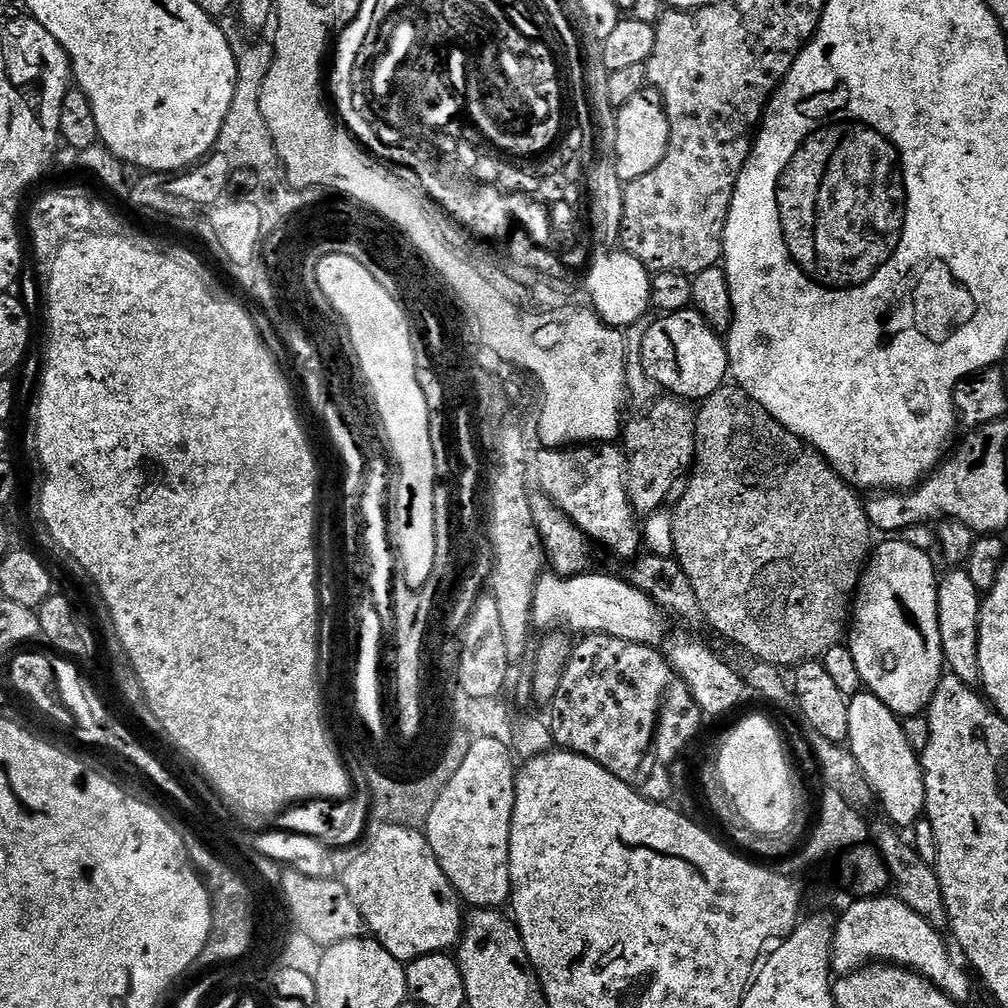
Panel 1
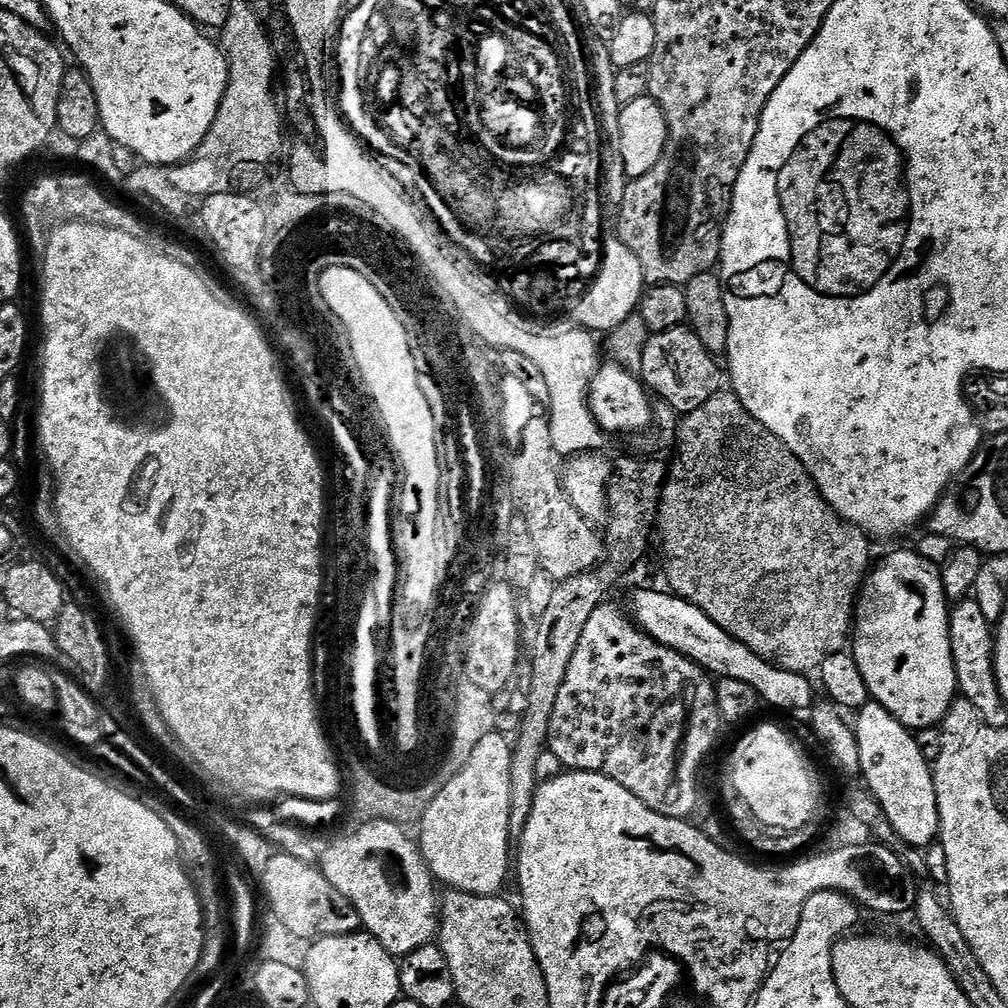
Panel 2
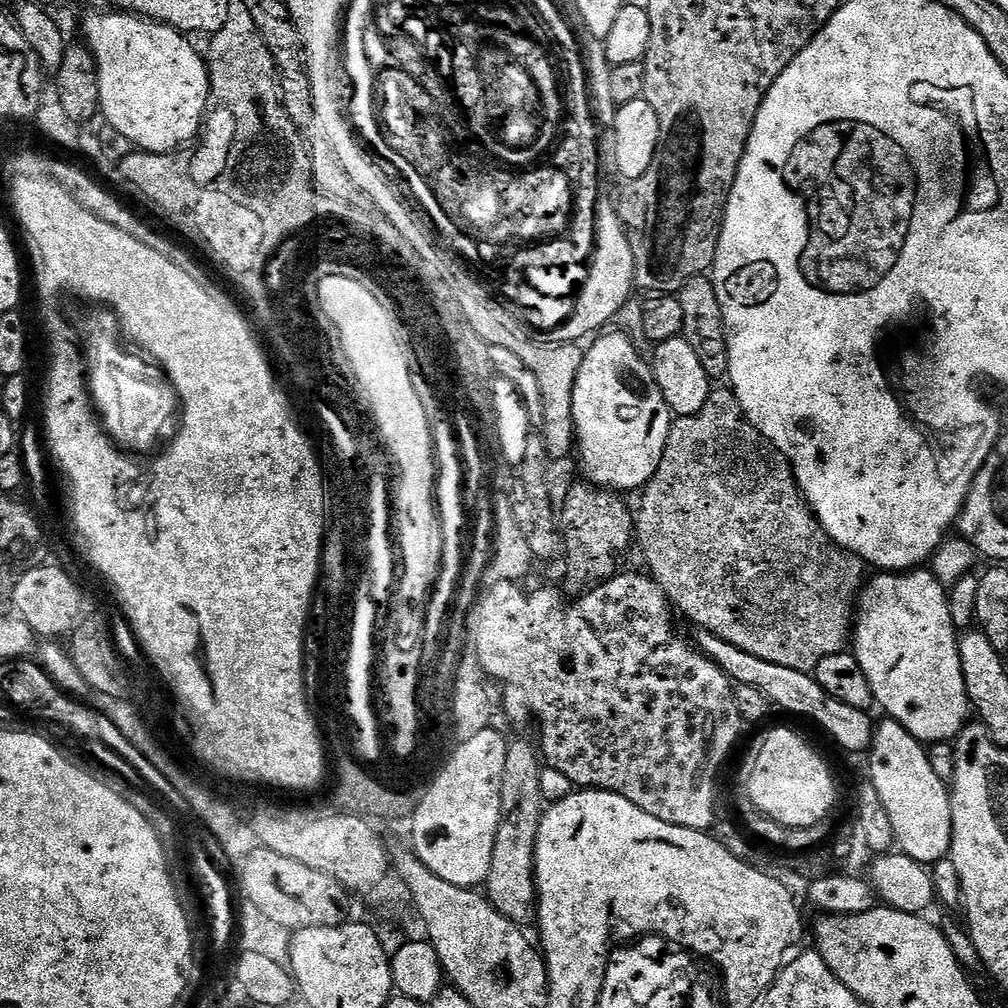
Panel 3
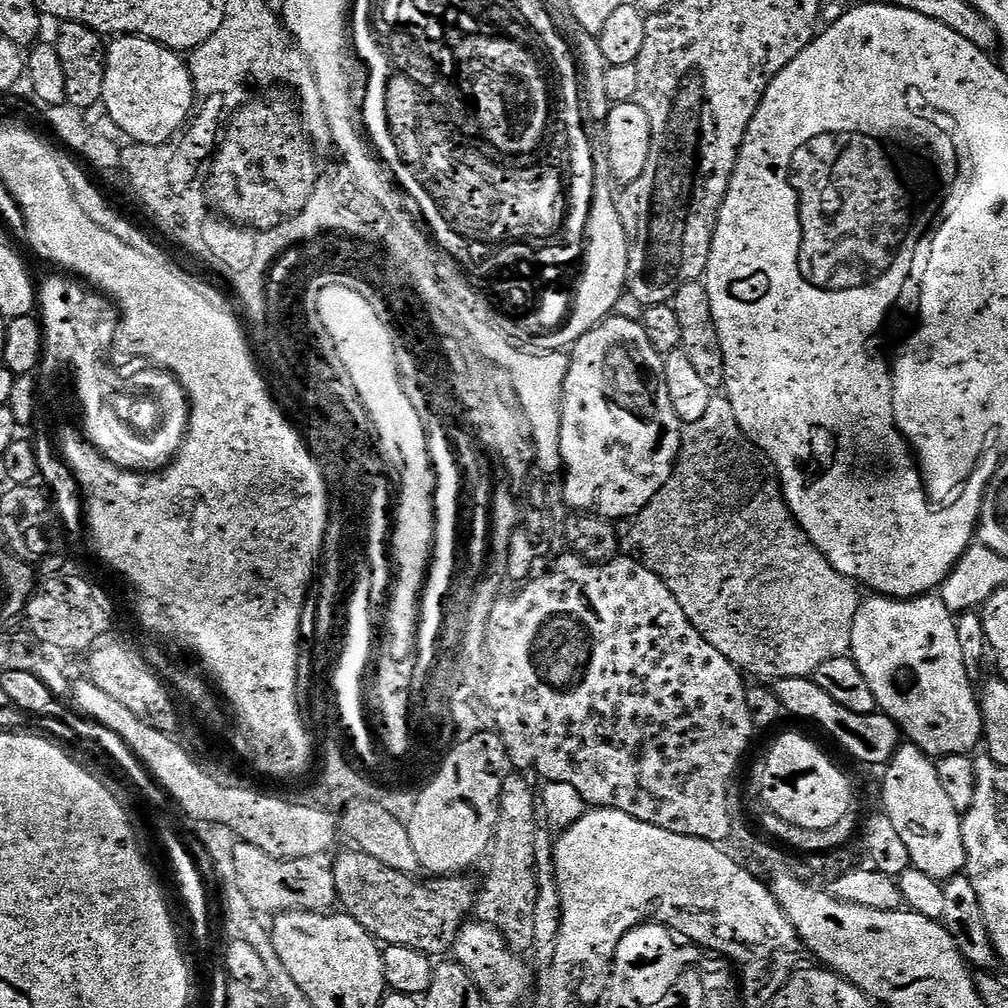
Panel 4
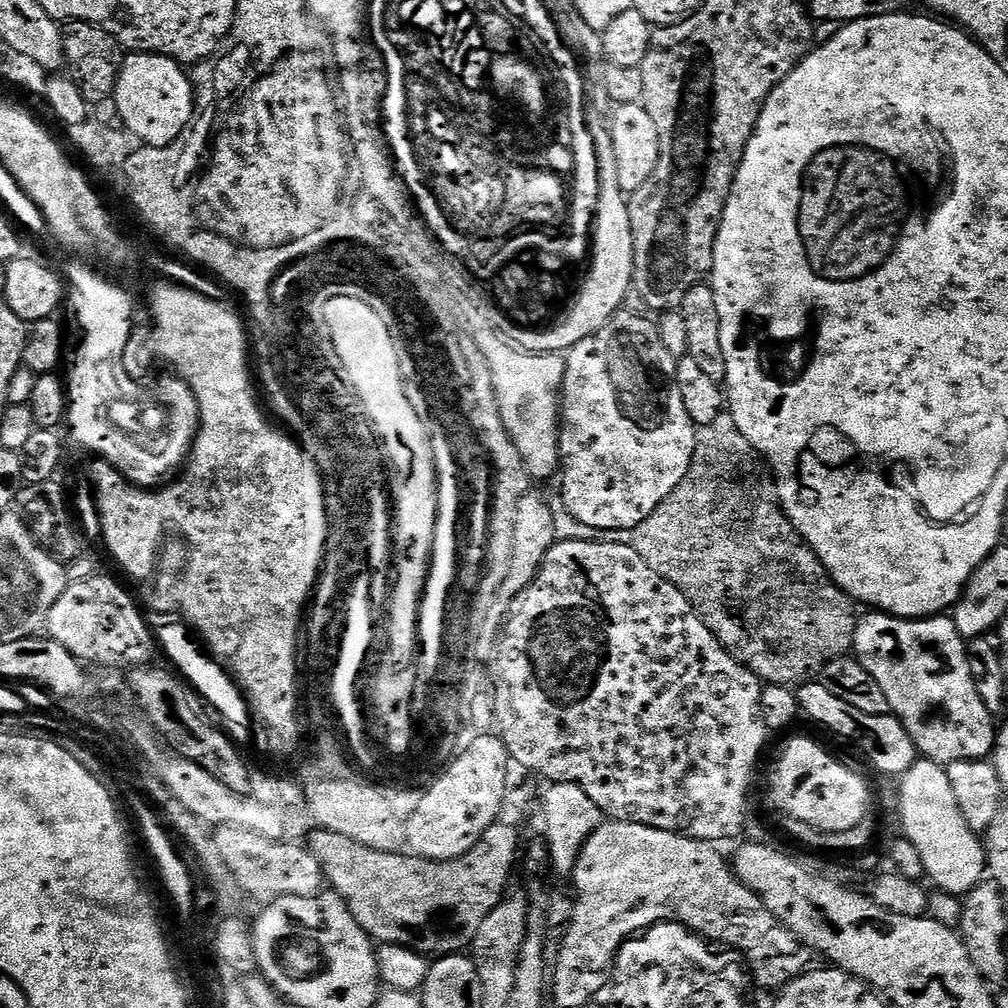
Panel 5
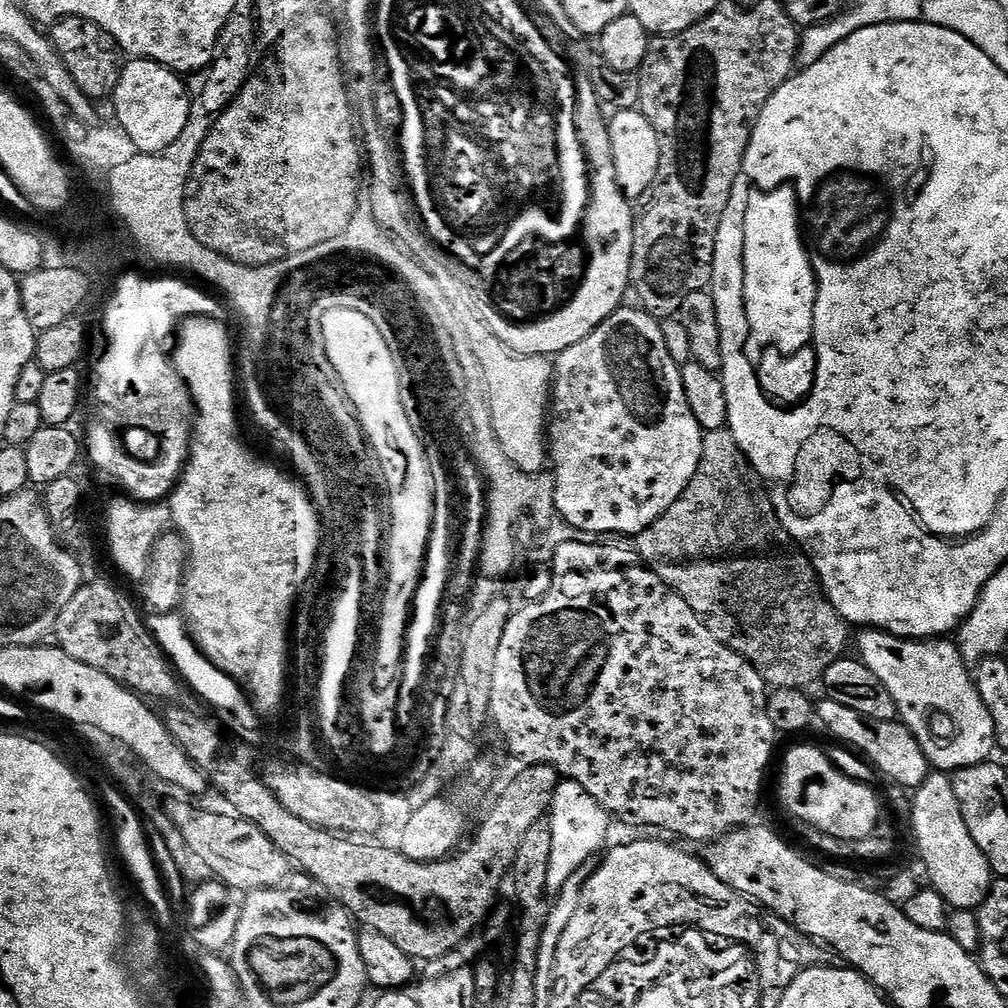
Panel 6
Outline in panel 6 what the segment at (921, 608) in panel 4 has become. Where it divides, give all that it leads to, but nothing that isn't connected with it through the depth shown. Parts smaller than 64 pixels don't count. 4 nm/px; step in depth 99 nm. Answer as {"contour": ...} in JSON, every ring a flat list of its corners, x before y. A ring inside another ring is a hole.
{"contour":[[864,630,859,635,859,659,870,670,874,670,878,678,882,678,882,686,886,686,894,698,899,719,905,728,911,730,918,746,922,746,933,769,944,774,955,774,959,768,973,768,976,764,985,763,991,757,988,755,997,751,994,718,990,718,990,710,986,710,986,702,982,702,976,689,973,673,961,658,959,647,951,639,909,640,875,630]]}

